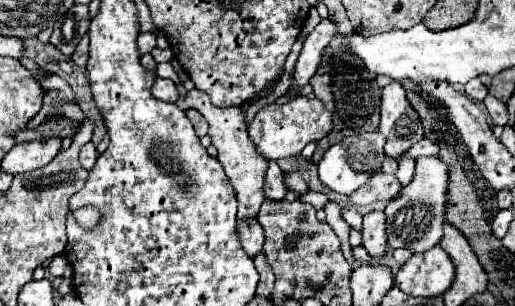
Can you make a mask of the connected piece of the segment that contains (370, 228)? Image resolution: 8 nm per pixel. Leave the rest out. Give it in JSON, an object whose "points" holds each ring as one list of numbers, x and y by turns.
{"points":[[371,211,363,217,363,247,369,255,383,255,387,245,385,235,385,213,383,211]]}

